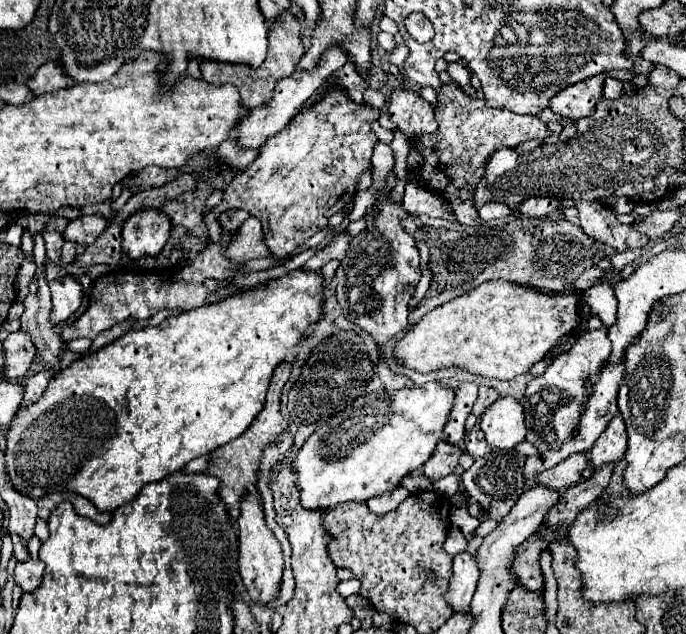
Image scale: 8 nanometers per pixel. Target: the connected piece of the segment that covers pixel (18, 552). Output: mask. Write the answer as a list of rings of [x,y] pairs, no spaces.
[[[12,534],[13,555],[18,561],[28,561],[31,556],[27,548],[23,545],[21,538],[18,535]]]

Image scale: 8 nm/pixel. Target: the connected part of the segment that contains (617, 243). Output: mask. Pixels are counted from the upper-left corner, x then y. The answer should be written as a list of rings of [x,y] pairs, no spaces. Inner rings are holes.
[[[578,200],[576,208],[580,212],[582,230],[592,236],[596,242],[616,248],[618,252],[628,250],[632,246],[640,248],[648,244],[648,236],[640,234],[634,226],[622,224],[616,218],[616,212],[606,206],[602,200]]]

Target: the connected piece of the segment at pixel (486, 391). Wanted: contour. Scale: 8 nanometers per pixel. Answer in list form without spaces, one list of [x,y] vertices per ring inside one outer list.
[[[480,386],[480,394],[478,394],[478,400],[476,400],[474,408],[472,408],[472,414],[482,416],[482,414],[484,414],[484,410],[486,410],[486,408],[496,400],[496,398],[498,398],[498,392],[496,392],[494,388]]]

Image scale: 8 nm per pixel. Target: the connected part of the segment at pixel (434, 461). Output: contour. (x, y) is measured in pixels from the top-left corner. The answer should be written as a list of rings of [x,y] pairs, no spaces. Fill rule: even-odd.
[[[440,440],[436,452],[424,464],[424,476],[428,476],[430,480],[438,480],[438,478],[452,474],[458,466],[458,460],[462,454],[464,454],[464,450],[458,444],[450,444],[446,440]]]

